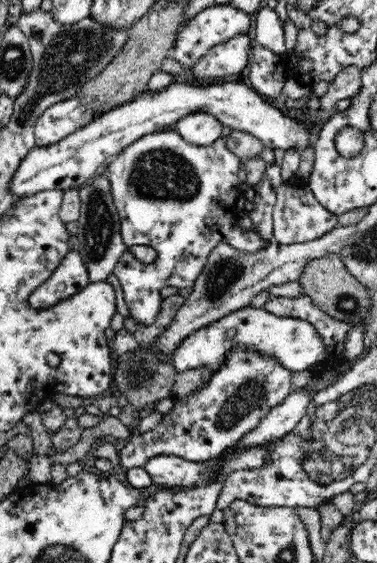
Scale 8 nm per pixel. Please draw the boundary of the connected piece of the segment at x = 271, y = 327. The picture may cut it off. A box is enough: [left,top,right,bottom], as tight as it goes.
[172,302,328,373]

